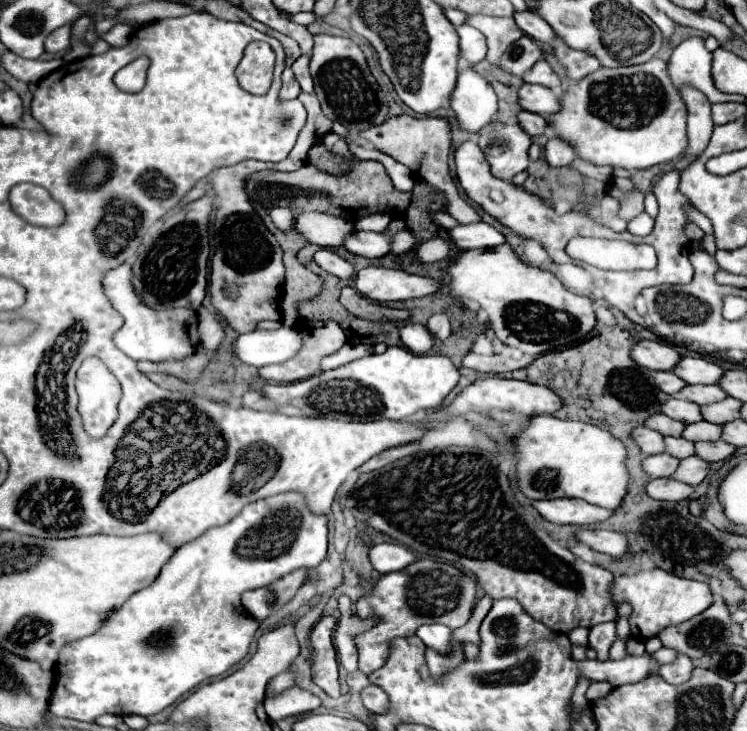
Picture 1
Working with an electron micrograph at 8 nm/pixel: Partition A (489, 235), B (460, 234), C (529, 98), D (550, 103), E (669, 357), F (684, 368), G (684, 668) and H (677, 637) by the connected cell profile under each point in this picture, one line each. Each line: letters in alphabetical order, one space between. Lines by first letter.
A B
C D
E
F
G
H

